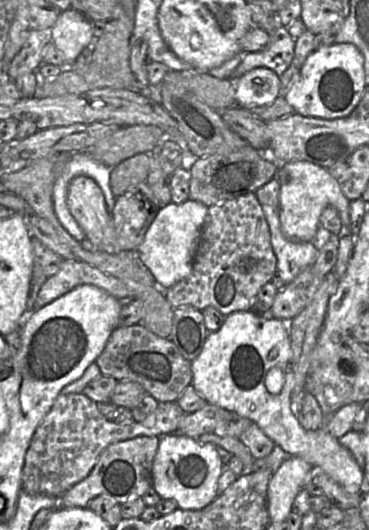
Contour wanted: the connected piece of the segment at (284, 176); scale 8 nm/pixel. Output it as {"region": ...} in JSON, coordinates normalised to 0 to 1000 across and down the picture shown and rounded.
{"region":[[[832,304],[762,306],[753,313],[748,334],[759,343],[756,383],[762,430],[767,442],[780,451],[799,455],[846,455],[867,423],[870,402],[878,392],[892,387],[905,389],[916,396],[927,425],[940,425],[940,434],[924,436],[916,443],[924,447],[935,442],[946,442],[946,428],[951,419],[946,404],[949,377],[935,372],[921,357],[919,345],[894,328],[889,319]]]}

